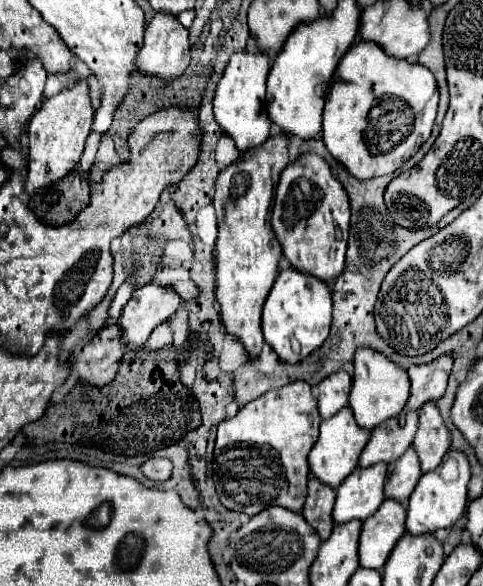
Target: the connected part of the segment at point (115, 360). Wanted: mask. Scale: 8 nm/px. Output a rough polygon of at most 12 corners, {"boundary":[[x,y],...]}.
{"boundary":[[118,323],[70,355],[92,385],[110,383],[126,353]]}

